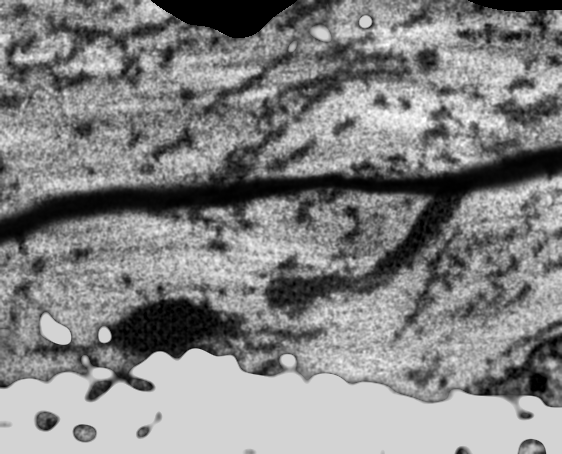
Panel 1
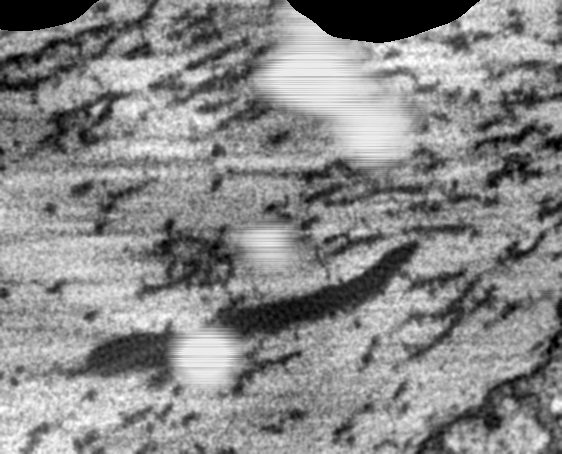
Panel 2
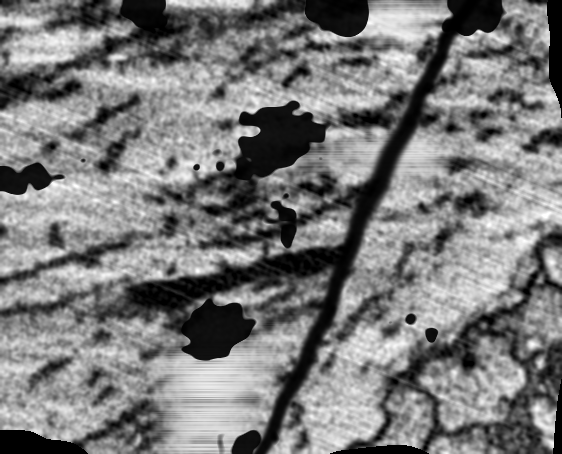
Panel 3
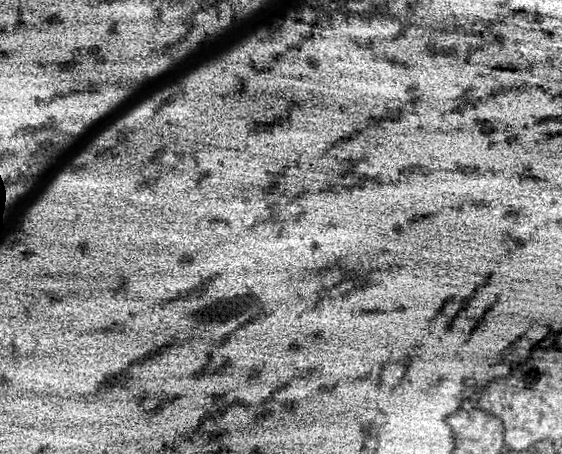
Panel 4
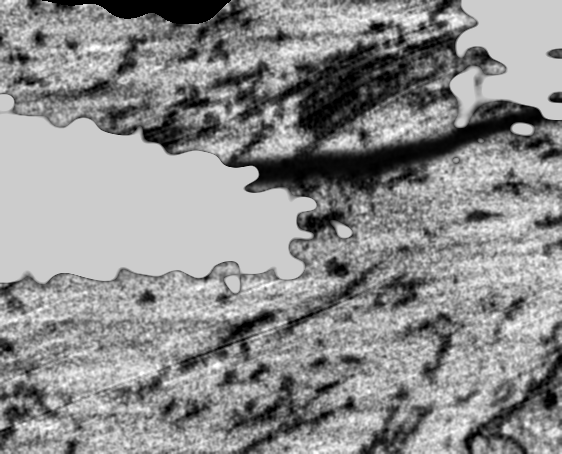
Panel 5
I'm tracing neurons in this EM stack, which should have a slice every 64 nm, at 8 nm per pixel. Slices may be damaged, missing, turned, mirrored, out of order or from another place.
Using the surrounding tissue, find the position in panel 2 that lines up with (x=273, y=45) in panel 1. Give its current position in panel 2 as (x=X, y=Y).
(x=237, y=50)

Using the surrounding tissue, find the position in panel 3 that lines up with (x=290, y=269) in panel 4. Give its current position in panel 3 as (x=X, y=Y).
(x=269, y=255)

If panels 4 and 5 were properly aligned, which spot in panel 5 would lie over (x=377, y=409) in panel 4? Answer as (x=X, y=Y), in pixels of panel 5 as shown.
(x=394, y=431)

